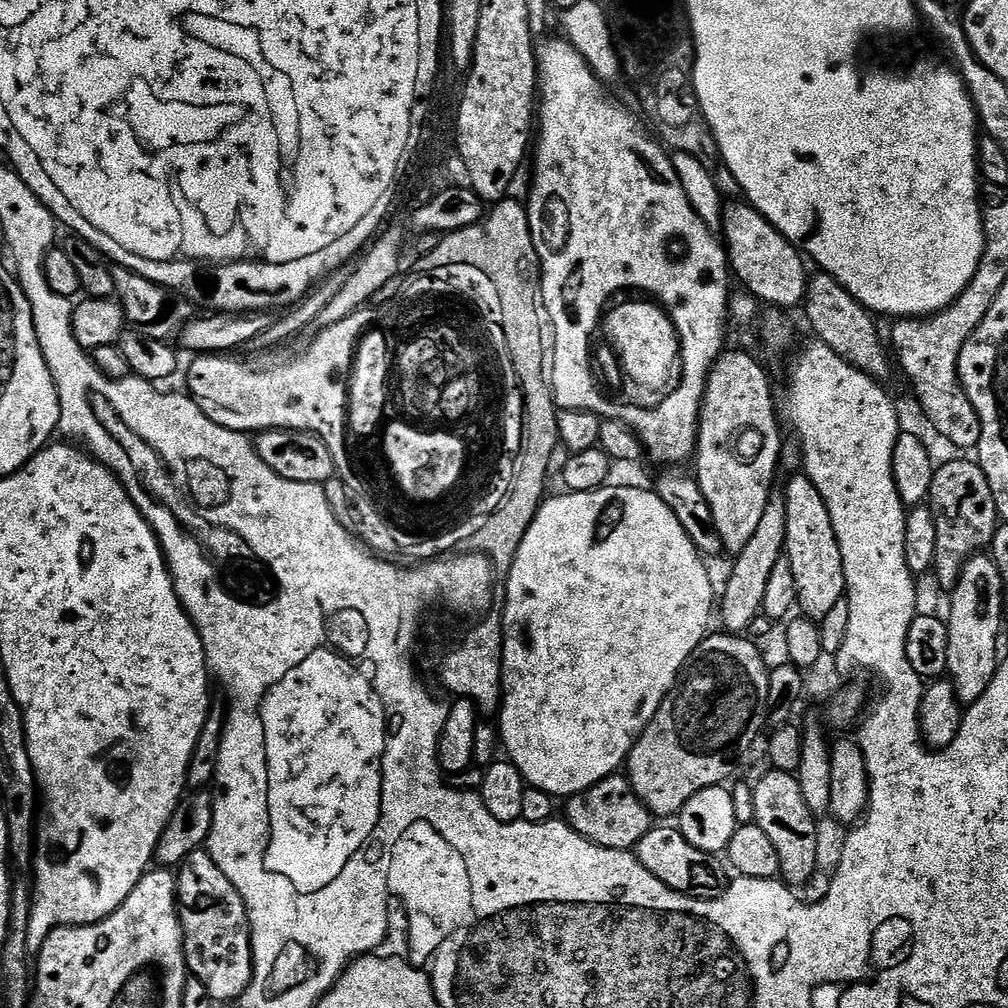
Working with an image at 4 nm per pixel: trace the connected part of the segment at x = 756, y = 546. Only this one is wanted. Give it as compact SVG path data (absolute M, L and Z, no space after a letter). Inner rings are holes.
M772 494L768 497L768 504L762 514L762 520L758 522L758 530L754 530L754 535L750 537L750 542L740 552L735 553L733 573L730 580L726 583L726 590L718 596L718 620L724 623L723 631L728 634L744 634L749 631L751 623L761 615L762 598L766 596L766 582L770 582L770 570L785 555L784 539L786 538L786 506L784 497L780 494Z

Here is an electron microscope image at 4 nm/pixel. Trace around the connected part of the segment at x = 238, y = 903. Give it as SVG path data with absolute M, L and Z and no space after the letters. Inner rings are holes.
M206 850L190 854L176 872L176 902L184 935L184 962L191 975L206 986L214 1002L239 1001L252 977L252 931L242 894L218 870Z

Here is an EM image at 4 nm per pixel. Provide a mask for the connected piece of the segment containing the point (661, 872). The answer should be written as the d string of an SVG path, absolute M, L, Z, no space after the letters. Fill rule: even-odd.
M654 826L650 834L646 834L646 838L642 838L636 844L634 855L642 866L646 866L646 870L650 870L650 874L654 874L654 878L670 886L670 890L690 898L713 900L722 895L730 883L729 869L725 861L723 859L720 861L719 855L698 850L698 846L690 846L690 842L686 842L686 838L676 826L672 828Z

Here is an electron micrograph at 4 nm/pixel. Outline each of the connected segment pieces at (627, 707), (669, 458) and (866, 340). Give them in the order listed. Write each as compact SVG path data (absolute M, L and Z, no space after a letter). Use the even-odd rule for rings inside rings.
M605 486L594 490L593 492L569 492L565 491L564 496L556 496L545 499L539 510L536 512L534 522L530 522L530 526L526 530L526 534L522 538L522 542L518 546L518 554L514 558L512 568L506 574L508 585L504 588L504 612L502 611L502 627L504 630L504 649L502 650L502 699L498 709L498 740L508 751L507 759L516 767L524 777L525 785L537 788L543 792L549 792L554 798L567 798L578 794L582 790L586 790L590 786L594 786L598 782L602 782L602 778L619 773L622 765L627 761L632 748L636 745L636 739L644 732L644 727L651 722L654 714L658 710L658 706L666 698L669 690L676 685L676 679L679 678L684 670L684 665L688 659L694 654L697 646L703 642L705 636L709 635L710 628L708 622L714 618L714 593L711 590L708 581L704 559L696 544L686 534L686 530L682 530L682 522L678 522L678 518L674 518L674 514L670 510L670 506L666 506L666 502L662 502L662 498L656 495L655 491L648 490L643 492L640 488L612 488L613 486Z
M565 38L544 40L541 44L539 41L535 45L535 50L536 75L538 77L538 136L540 132L540 141L537 144L535 141L534 144L536 173L532 176L532 189L528 192L526 207L530 234L534 240L534 250L540 259L539 282L542 308L546 313L547 323L550 325L550 387L552 389L552 399L556 401L557 409L560 410L582 410L583 412L592 412L605 420L621 420L625 426L639 435L643 451L650 459L657 460L660 466L683 465L685 463L683 460L691 461L693 459L696 450L696 427L700 425L700 403L704 397L712 364L726 348L726 343L724 344L724 323L730 320L730 291L728 292L730 265L728 263L728 253L723 243L718 239L717 233L715 236L712 233L715 231L705 224L702 218L698 218L694 206L690 206L690 198L686 198L686 190L682 190L682 182L678 182L673 157L655 139L652 141L644 133L643 126L618 101L611 100L608 97L608 88L592 72L586 58L574 48L571 42ZM627 288L637 288L640 292L649 292L647 295L653 301L659 302L667 312L679 336L678 380L680 376L680 385L653 412L636 412L636 408L632 404L611 404L600 393L600 388L596 385L596 376L592 373L592 335L595 334L596 330L598 332L601 327L602 317L606 312L604 303L611 296L616 296L619 292L626 291Z
M823 270L813 271L808 278L808 289L804 291L804 303L802 312L808 315L808 324L812 327L812 332L817 341L826 346L830 346L830 350L834 350L834 354L838 354L850 366L854 366L858 370L862 370L867 376L871 376L877 382L884 382L888 376L888 360L890 364L890 356L880 345L880 332L876 329L873 313L863 308L861 304L853 298L850 293L842 287L833 276Z

